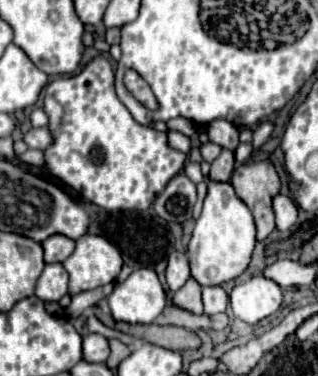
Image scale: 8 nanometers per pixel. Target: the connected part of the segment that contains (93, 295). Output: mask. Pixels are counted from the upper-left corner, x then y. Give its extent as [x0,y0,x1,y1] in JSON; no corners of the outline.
[67,280,117,318]

